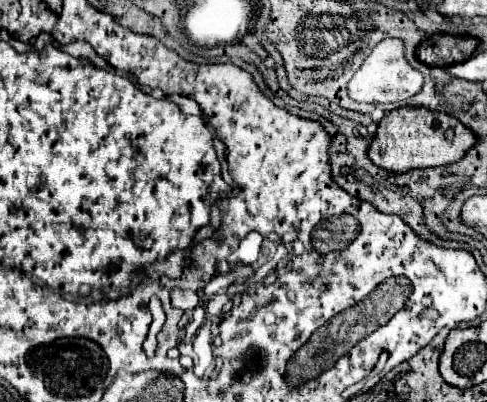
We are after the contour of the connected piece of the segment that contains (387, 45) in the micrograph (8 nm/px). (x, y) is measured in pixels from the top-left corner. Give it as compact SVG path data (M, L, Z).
M386 38L382 40L376 50L364 60L360 70L354 74L354 78L348 82L348 94L358 102L398 102L408 100L416 96L424 86L424 76L420 70L412 68L404 54L404 42L398 38Z

